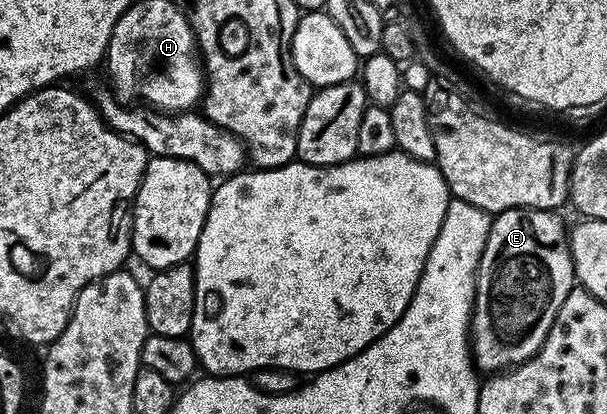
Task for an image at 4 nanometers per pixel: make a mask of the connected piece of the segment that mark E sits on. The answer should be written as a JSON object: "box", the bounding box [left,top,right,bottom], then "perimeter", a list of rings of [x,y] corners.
{"box":[470,208,576,374],"perimeter":[[[511,208],[492,216],[490,234],[476,271],[476,304],[472,308],[470,347],[479,371],[495,374],[529,360],[546,342],[554,318],[574,286],[576,267],[572,265],[570,232],[555,211],[547,208]]]}

